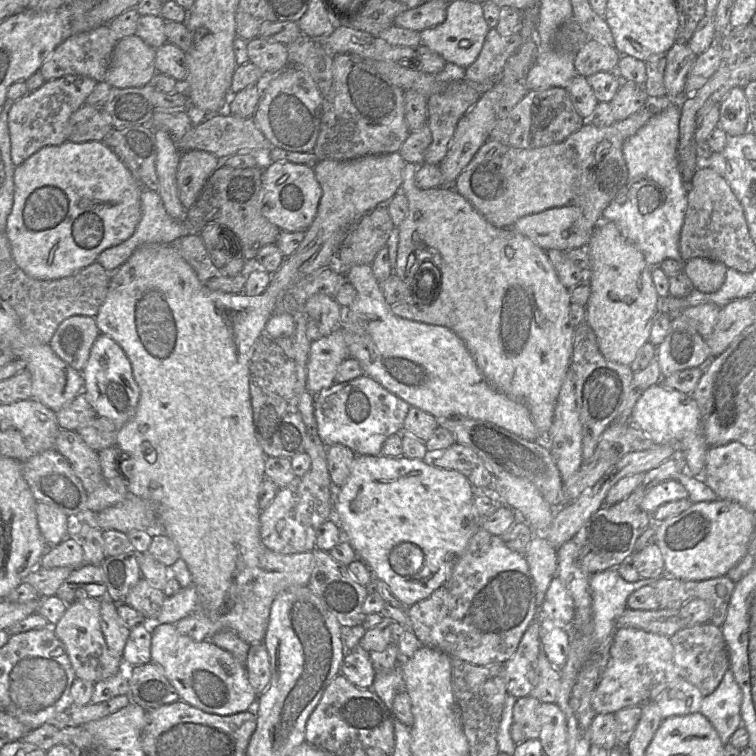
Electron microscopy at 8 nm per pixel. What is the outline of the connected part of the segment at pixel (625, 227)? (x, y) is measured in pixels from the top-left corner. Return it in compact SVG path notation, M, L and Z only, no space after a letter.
M680 102L668 103L625 140L628 181L602 214L603 221L615 223L623 237L642 252L650 267L660 266L666 259L683 261L679 241L688 205L688 185L679 171L680 116Z

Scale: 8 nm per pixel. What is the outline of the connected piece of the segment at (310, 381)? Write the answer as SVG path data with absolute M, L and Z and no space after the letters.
M342 328L313 341L307 363L307 389L316 395L336 383L337 369L348 357L349 350Z

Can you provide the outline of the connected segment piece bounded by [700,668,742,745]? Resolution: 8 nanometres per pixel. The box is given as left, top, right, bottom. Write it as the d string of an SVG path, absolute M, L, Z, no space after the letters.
M730 668L717 688L702 699L700 713L709 720L723 745L729 743L732 734L742 725L741 701L742 691Z

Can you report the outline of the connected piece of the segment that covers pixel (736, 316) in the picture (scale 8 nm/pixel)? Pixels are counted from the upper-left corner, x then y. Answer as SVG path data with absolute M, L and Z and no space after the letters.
M750 297L733 300L722 307L713 332L705 339L710 356L721 354L754 321Z

